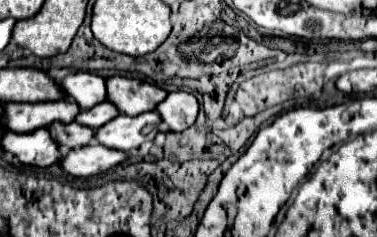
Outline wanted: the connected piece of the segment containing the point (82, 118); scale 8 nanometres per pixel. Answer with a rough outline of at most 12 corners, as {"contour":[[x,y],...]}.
{"contour":[[102,102],[78,112],[76,122],[96,130],[118,116],[116,106]]}

